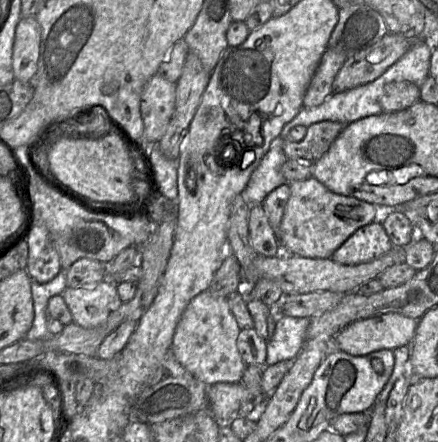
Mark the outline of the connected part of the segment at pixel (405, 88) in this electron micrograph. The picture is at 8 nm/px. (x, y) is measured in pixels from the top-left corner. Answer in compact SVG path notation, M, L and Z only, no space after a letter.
M393 81L385 85L380 97L382 111L386 113L404 110L420 100L420 87L409 81Z

